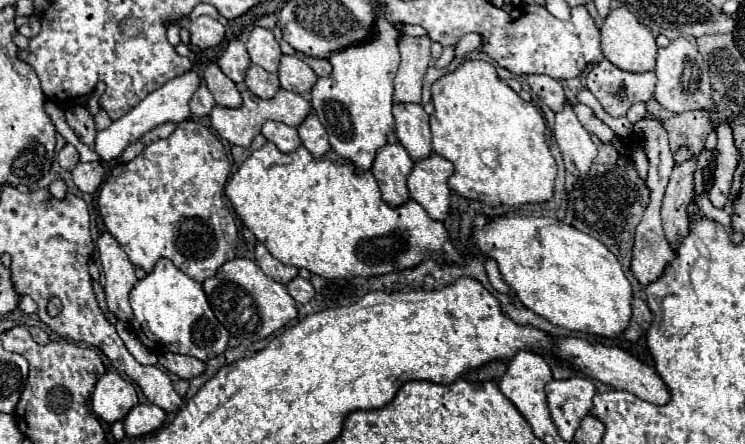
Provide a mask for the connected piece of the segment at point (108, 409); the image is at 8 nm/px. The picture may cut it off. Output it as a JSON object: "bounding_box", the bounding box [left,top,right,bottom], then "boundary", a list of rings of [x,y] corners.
{"bounding_box":[91,372,137,424],"boundary":[[[105,372],[91,396],[93,412],[101,420],[113,424],[117,420],[123,420],[133,406],[137,406],[137,392],[131,380],[123,378],[117,372]]]}

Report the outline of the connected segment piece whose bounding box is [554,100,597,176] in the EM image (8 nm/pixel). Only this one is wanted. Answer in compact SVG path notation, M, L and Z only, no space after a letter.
M567 100L563 112L555 114L554 138L561 150L567 172L585 176L597 156L597 150L589 132L583 130L571 104Z

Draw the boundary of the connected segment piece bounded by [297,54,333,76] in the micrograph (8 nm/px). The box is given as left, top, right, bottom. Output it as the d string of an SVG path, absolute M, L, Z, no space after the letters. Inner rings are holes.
M297 54L297 56L299 56L305 64L309 64L317 76L329 76L331 70L333 70L331 64L329 64L329 60L323 60L323 58L311 58L311 56L305 56L305 54Z

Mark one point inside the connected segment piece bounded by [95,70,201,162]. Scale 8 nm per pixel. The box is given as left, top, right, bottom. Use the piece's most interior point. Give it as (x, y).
(170, 103)

